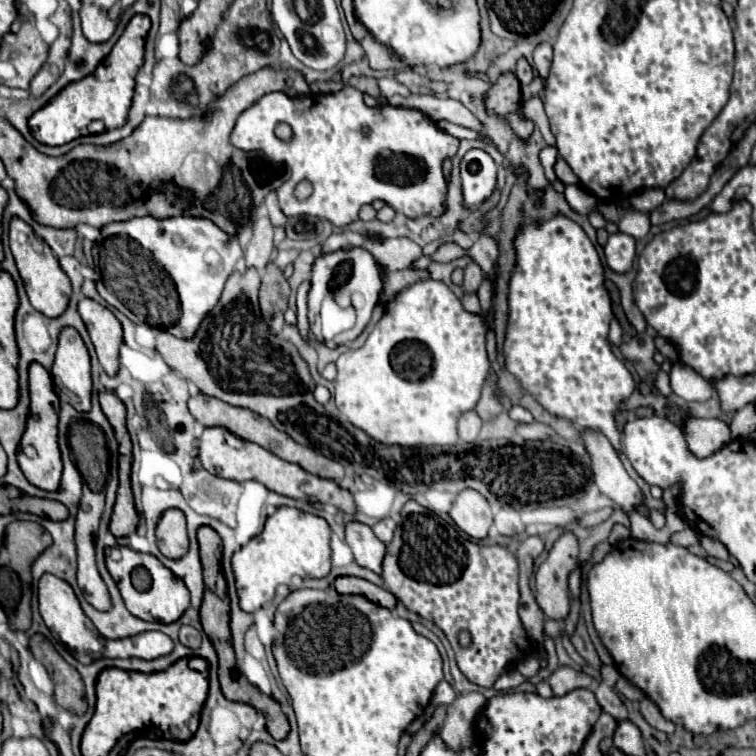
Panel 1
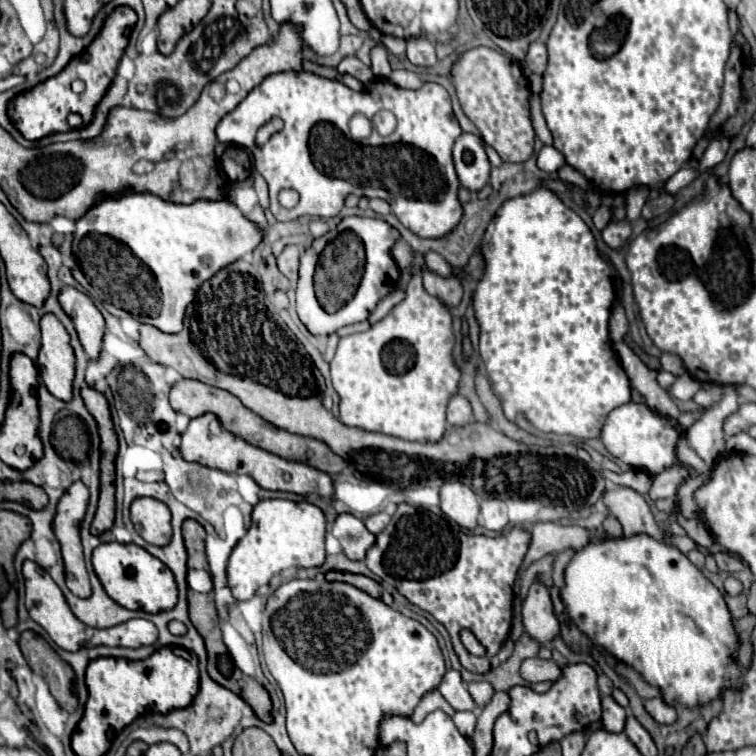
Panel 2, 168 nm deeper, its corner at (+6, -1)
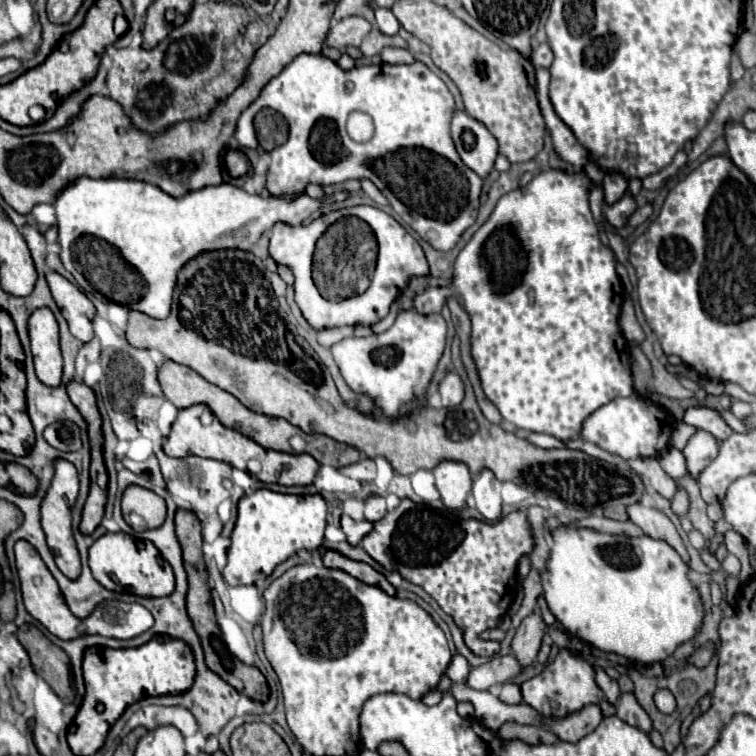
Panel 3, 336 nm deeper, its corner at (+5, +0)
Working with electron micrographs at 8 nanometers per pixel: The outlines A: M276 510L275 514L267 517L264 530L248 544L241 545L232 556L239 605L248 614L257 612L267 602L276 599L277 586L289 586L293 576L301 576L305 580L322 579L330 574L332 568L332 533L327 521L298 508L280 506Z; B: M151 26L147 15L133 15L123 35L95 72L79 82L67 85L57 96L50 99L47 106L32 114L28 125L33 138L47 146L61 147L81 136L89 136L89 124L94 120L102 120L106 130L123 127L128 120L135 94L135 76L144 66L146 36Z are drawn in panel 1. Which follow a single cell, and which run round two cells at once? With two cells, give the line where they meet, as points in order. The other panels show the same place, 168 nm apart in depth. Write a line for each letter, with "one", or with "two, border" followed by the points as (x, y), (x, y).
A: one
B: one

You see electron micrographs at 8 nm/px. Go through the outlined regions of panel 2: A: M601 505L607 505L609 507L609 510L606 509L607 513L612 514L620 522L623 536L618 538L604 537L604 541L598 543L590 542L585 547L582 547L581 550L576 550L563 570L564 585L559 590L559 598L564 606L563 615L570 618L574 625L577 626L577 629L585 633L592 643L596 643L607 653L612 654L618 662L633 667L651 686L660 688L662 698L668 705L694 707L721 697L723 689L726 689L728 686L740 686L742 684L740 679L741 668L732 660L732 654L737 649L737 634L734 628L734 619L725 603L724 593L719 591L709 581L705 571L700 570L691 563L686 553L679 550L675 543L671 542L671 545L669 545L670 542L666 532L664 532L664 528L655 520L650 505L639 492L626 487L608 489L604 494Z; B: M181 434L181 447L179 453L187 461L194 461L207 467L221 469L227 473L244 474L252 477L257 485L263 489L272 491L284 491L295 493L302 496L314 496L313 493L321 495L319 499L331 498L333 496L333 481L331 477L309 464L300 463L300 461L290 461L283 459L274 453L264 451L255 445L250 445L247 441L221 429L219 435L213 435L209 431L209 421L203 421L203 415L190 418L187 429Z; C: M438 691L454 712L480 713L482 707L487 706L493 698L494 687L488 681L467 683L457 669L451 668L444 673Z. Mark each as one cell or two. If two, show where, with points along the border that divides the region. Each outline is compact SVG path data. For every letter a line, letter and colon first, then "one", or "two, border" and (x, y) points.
A: two, border (623, 536), (645, 532), (657, 540), (667, 541)
B: one
C: two, border (468, 683), (466, 685), (467, 690), (480, 709)

